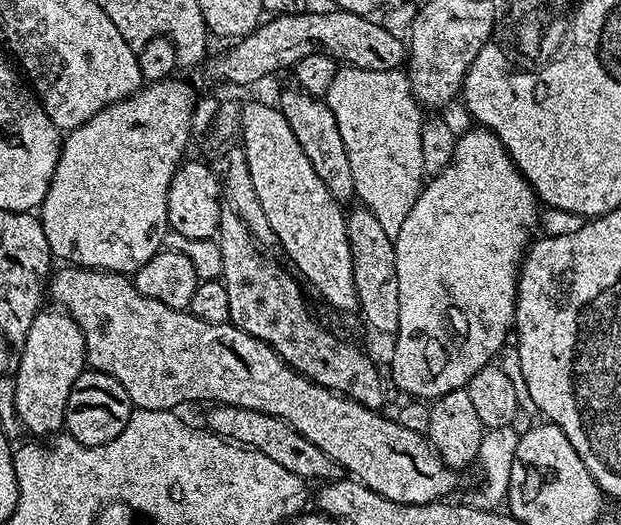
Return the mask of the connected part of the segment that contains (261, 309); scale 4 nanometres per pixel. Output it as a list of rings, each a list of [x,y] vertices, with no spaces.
[[[224,210],[219,222],[217,249],[221,253],[221,265],[223,266],[221,281],[229,293],[230,322],[240,327],[245,333],[267,343],[293,370],[300,371],[303,376],[311,379],[317,385],[327,387],[331,391],[338,391],[340,395],[348,395],[349,398],[356,399],[366,407],[382,408],[383,379],[379,376],[374,361],[361,348],[354,347],[353,344],[346,343],[343,339],[338,339],[329,328],[322,327],[315,320],[315,315],[311,312],[311,307],[307,304],[302,289],[299,288],[300,280],[290,270],[282,271],[277,264],[270,263],[262,255],[264,252],[257,246],[245,221],[241,221],[241,217],[236,211]]]

